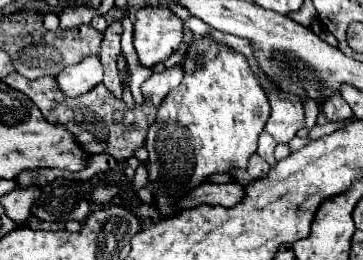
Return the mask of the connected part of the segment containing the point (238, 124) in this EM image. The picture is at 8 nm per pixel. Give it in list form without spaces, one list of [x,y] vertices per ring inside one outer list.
[[[210,36],[194,38],[188,46],[182,60],[184,80],[178,88],[170,90],[162,100],[156,112],[156,120],[148,126],[148,134],[144,140],[146,150],[150,152],[148,174],[154,206],[162,216],[172,216],[180,210],[180,202],[190,192],[202,184],[214,172],[228,172],[232,168],[246,168],[248,158],[256,152],[258,136],[264,130],[264,124],[270,116],[270,102],[264,90],[258,84],[258,78],[250,70],[250,64],[244,54],[222,46]]]

